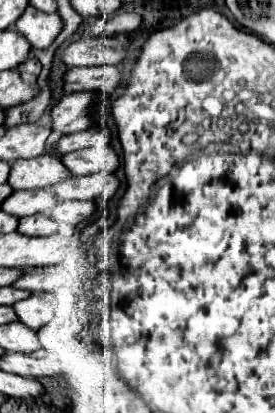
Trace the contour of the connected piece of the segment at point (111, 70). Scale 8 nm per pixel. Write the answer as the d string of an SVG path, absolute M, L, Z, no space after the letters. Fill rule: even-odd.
M95 64L89 68L71 68L67 70L67 74L63 76L63 92L71 94L71 92L81 92L81 90L103 90L107 94L111 94L115 90L115 86L121 82L121 70L117 66L100 66L108 64Z

